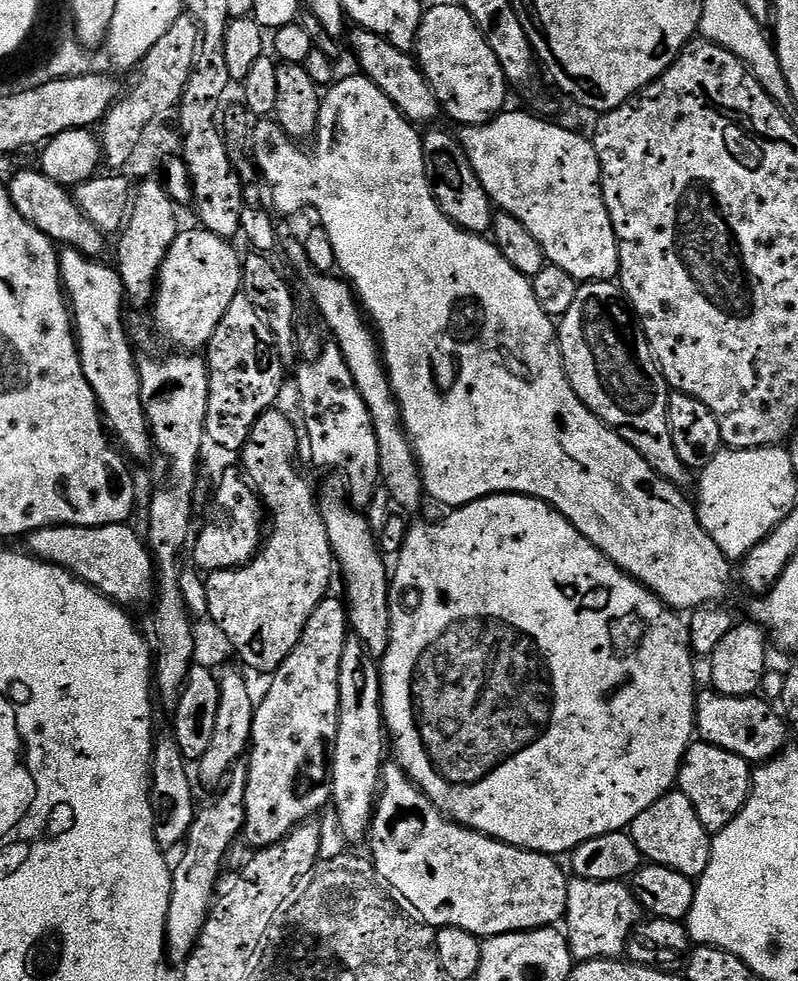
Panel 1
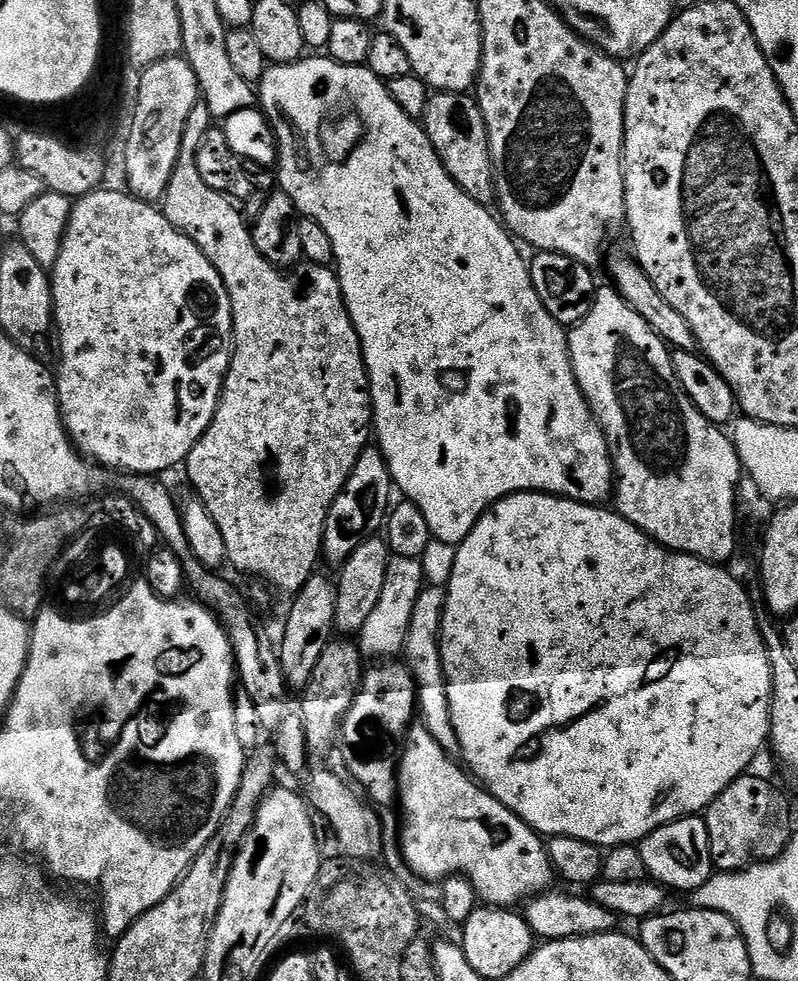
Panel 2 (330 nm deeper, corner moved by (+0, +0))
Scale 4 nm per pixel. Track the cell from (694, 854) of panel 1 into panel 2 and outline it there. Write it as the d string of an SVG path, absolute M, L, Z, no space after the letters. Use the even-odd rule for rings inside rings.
M699 815L683 816L681 820L654 830L645 840L639 841L638 847L645 873L665 889L677 888L680 892L691 894L714 875L710 838L706 822Z

